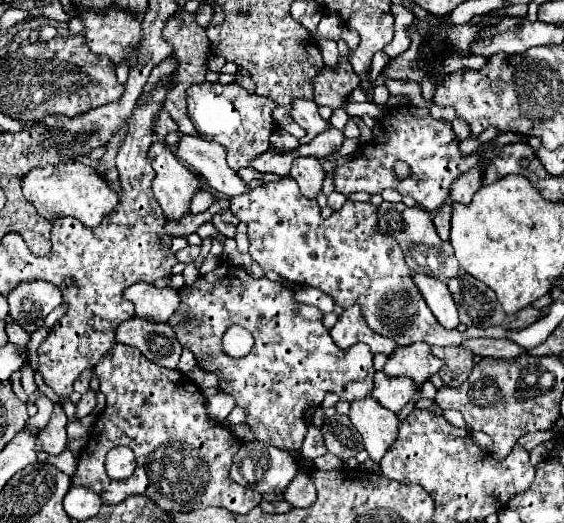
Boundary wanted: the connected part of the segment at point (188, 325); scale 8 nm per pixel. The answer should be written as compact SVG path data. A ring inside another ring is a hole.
M222 263L180 293L180 309L168 323L174 327L182 347L194 353L198 365L218 375L220 391L232 395L236 405L248 411L246 423L258 441L280 449L300 449L308 431L306 421L302 421L306 409L318 407L326 393L338 393L340 399L354 401L374 389L370 347L356 343L346 351L338 349L322 323L322 311L314 305L298 303L294 291L276 281L224 275ZM232 325L246 327L254 337L254 347L246 357L234 359L222 349L222 335Z

